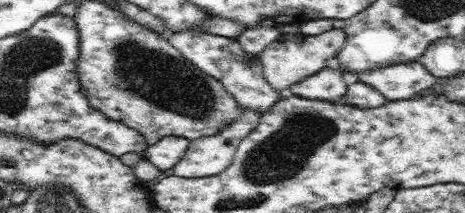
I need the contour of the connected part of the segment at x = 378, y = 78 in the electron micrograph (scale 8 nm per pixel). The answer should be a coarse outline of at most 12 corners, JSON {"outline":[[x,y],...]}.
{"outline":[[419,62],[366,70],[358,81],[388,101],[412,99],[440,80]]}

